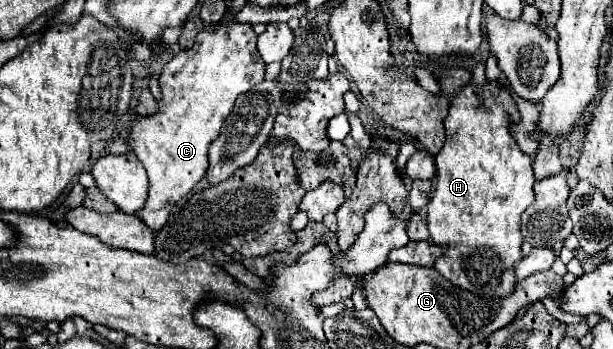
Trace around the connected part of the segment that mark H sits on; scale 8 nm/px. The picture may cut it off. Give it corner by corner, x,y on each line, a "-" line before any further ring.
485,64
473,68
469,84
453,98
445,118
445,144
435,156
437,184
431,202
427,204
427,226
435,244
447,244
447,250
435,262
441,276
455,282
463,290
483,296
507,296
513,292
515,274
513,264
523,258
521,254
521,212
535,202
533,196
533,168
531,158
523,154
511,136
511,124
519,122
517,106
499,80
487,80

